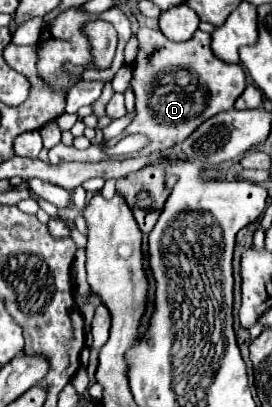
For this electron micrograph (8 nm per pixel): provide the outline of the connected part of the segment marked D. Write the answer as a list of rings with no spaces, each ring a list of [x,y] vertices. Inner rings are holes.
[[[147,26],[139,28],[135,34],[139,40],[137,56],[133,62],[133,80],[131,88],[135,92],[135,118],[131,124],[117,136],[107,142],[107,146],[115,146],[127,134],[141,132],[145,134],[151,144],[141,150],[139,154],[149,154],[157,150],[171,150],[179,146],[185,138],[189,138],[197,126],[201,126],[211,116],[231,110],[233,102],[245,90],[245,72],[239,64],[227,64],[209,48],[211,36],[197,30],[193,38],[187,42],[171,42],[159,30],[151,30]],[[193,74],[195,74],[195,88],[193,88]],[[171,76],[165,90],[159,94],[159,78]]]

